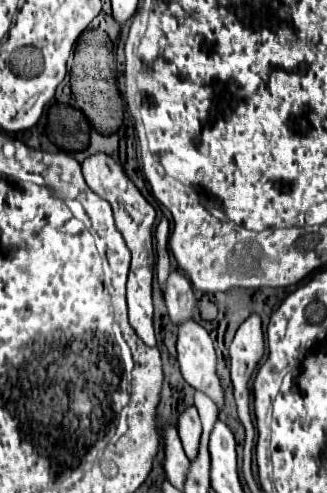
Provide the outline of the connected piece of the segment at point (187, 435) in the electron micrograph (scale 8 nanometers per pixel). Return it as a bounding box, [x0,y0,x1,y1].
[177,407,201,461]

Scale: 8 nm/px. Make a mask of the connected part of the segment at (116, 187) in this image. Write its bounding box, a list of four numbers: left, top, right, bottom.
[83,153,157,347]

